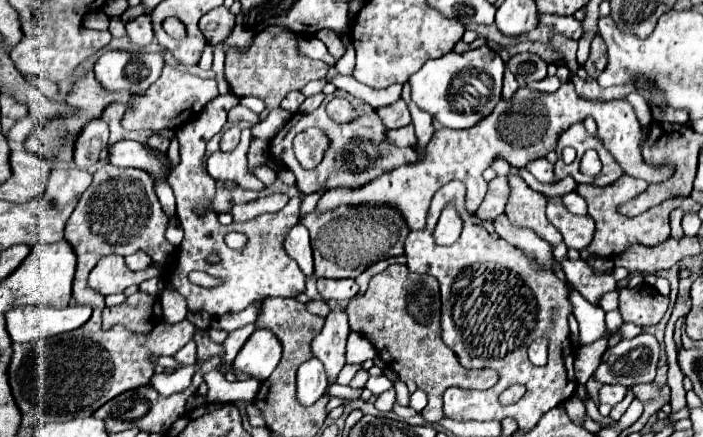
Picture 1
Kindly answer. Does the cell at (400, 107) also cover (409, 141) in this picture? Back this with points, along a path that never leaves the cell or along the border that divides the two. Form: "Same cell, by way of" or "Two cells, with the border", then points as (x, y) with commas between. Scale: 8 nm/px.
Two cells, with the border (385, 130), (401, 129), (406, 127), (406, 125), (411, 124)

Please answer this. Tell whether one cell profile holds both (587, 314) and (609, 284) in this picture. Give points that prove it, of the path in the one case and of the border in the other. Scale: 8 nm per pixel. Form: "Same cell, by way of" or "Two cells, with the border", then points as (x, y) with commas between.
Two cells, with the border (561, 263), (569, 284), (574, 286), (576, 291), (579, 291), (586, 301), (598, 305)

